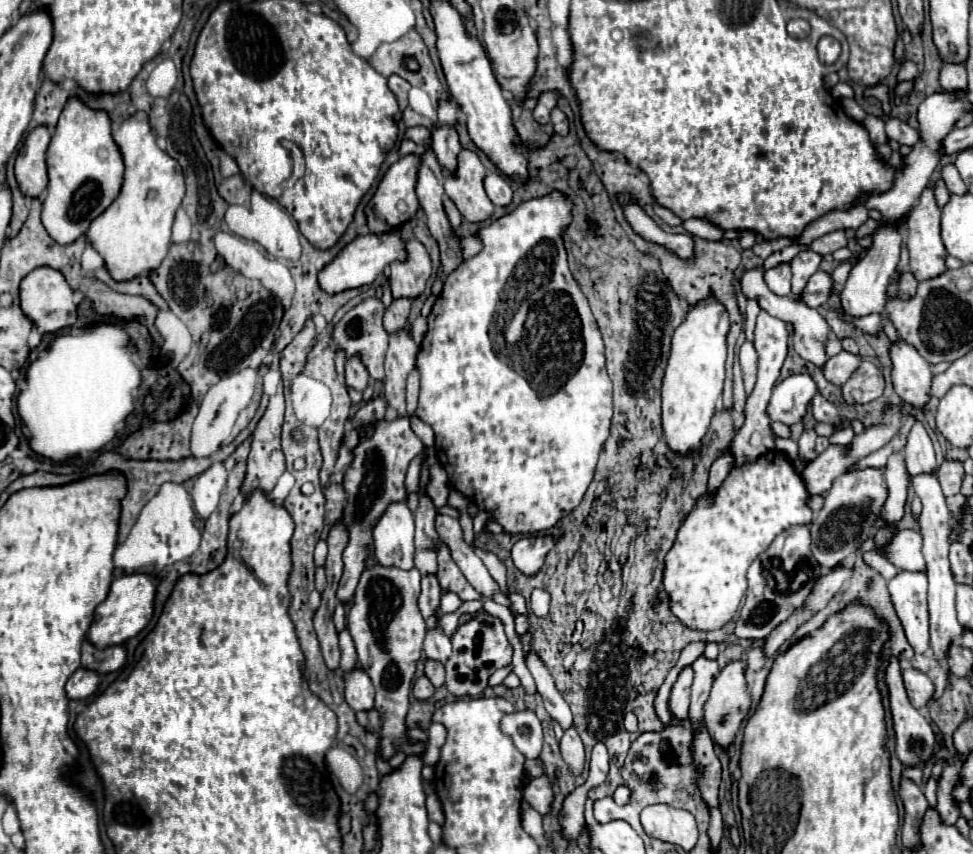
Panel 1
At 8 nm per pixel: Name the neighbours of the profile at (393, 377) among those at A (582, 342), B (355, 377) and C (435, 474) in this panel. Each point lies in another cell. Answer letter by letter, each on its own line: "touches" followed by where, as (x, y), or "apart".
A: touches (416, 356)
B: apart
C: apart

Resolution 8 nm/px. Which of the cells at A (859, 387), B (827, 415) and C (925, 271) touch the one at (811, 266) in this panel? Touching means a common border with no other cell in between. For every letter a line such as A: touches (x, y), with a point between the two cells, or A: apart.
A: apart
B: apart
C: apart

